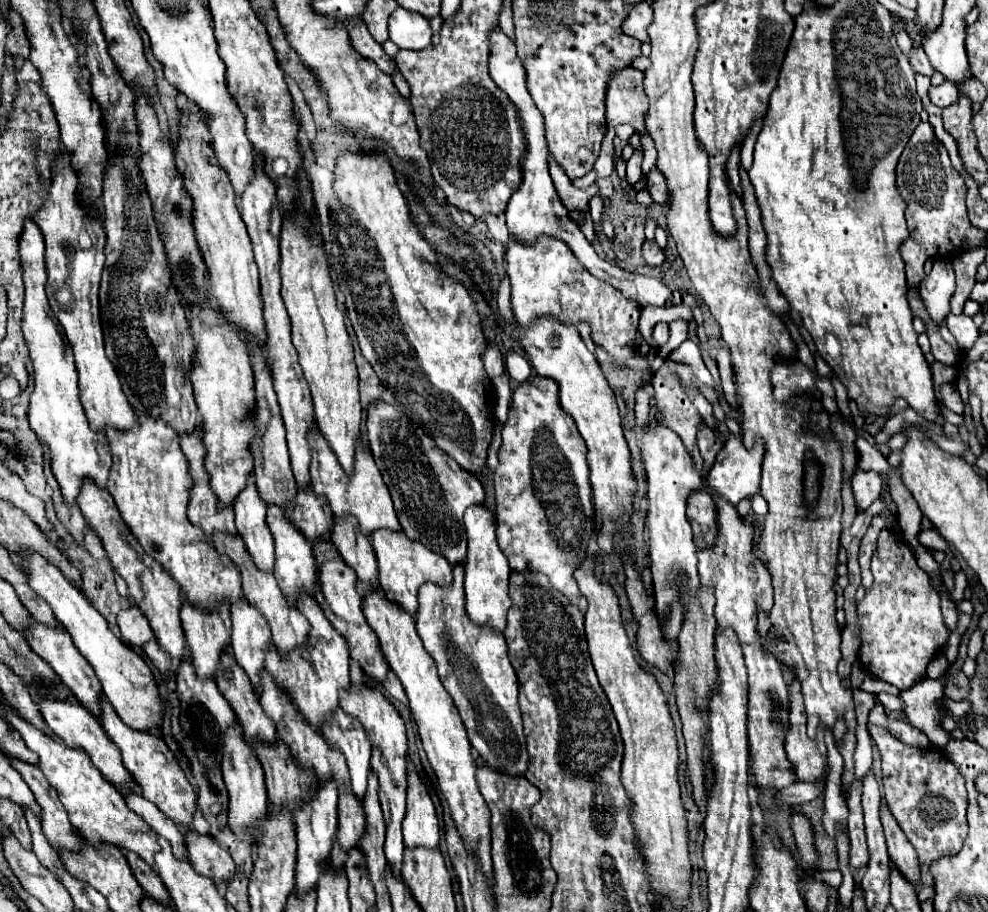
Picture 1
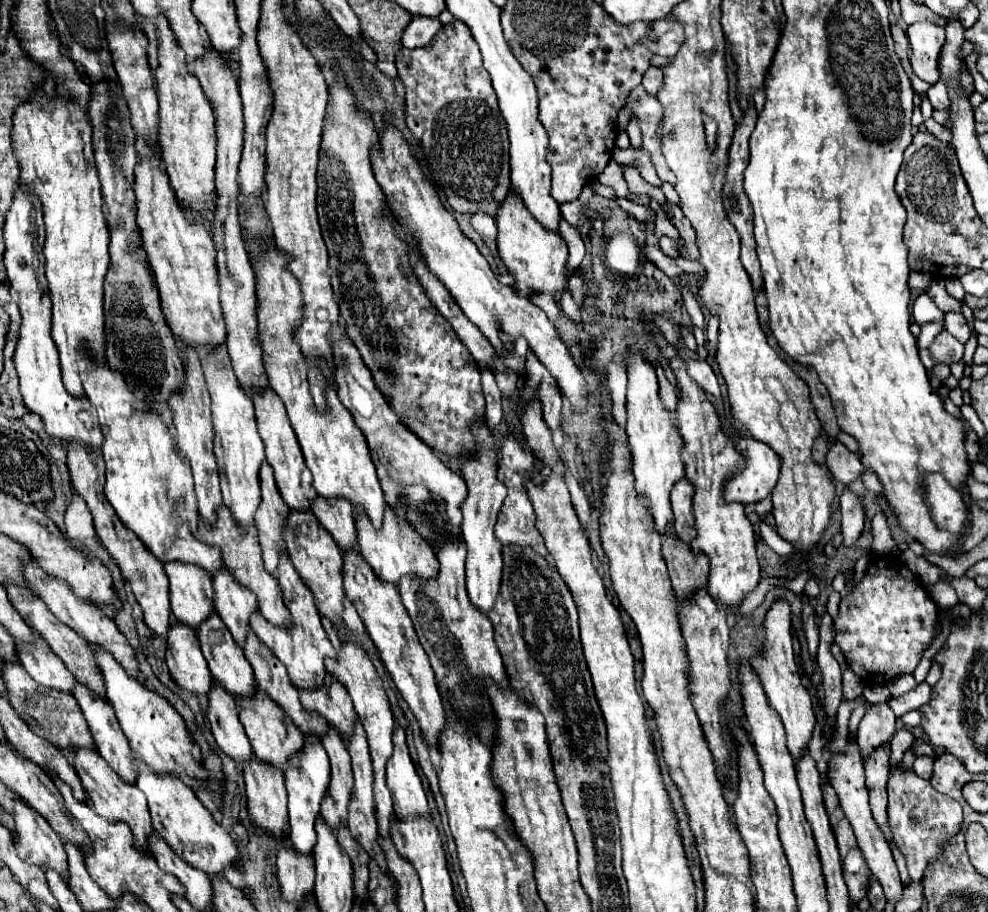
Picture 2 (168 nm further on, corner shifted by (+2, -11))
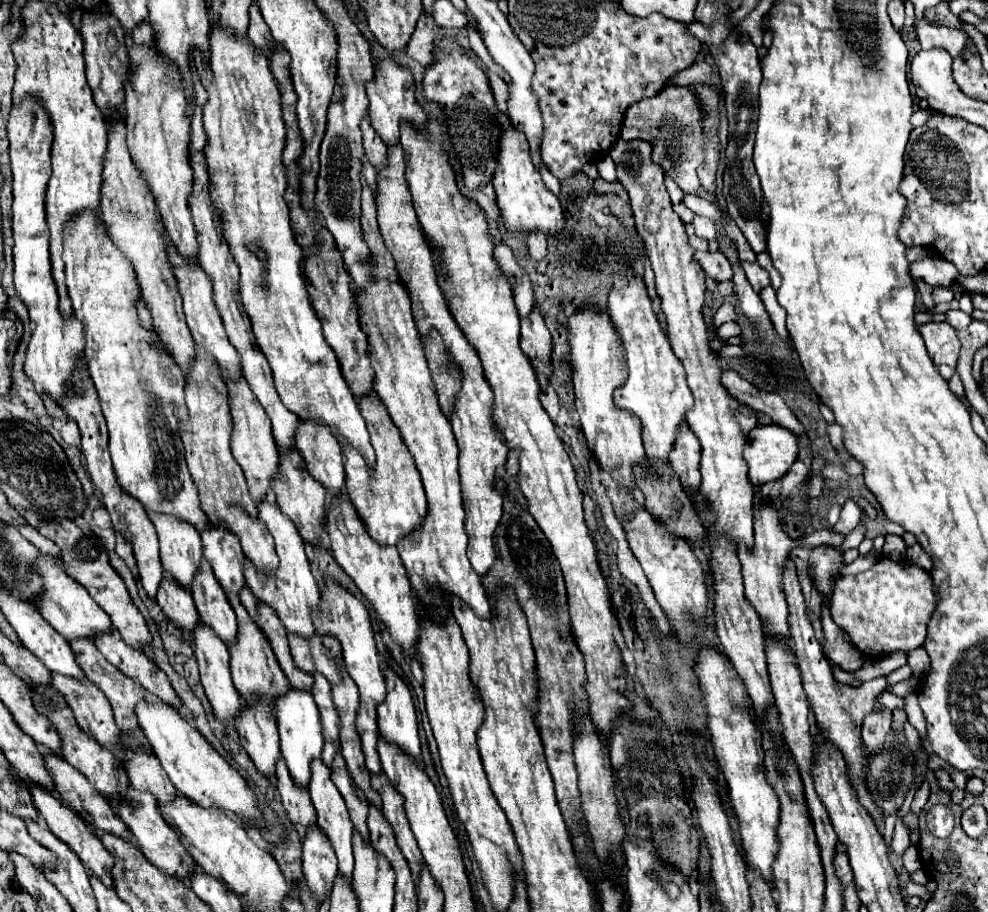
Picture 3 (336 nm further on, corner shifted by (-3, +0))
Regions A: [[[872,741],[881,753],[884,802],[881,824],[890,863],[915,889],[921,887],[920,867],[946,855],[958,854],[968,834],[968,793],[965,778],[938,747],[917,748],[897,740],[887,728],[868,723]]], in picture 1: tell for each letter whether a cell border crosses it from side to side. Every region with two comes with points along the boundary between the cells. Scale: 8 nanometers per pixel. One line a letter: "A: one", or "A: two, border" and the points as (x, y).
A: two, border (884, 801), (904, 836), (914, 848), (921, 865)

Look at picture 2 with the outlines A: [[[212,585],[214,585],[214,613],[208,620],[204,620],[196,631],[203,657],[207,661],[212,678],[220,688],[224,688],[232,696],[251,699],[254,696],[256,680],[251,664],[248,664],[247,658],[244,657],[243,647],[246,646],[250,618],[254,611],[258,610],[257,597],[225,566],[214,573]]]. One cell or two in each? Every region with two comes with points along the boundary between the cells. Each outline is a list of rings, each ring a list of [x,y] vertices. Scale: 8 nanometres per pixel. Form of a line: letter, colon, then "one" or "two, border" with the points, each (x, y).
A: two, border (214, 612), (222, 620), (234, 641), (242, 648)

